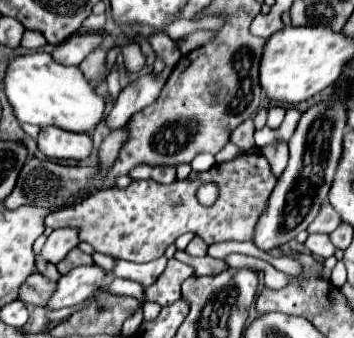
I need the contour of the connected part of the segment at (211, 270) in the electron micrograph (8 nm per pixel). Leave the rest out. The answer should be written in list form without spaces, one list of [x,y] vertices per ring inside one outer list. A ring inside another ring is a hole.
[[[205,255],[205,257],[187,257],[187,263],[195,269],[197,275],[217,275],[223,269],[227,269],[223,259],[213,259],[209,255]]]

